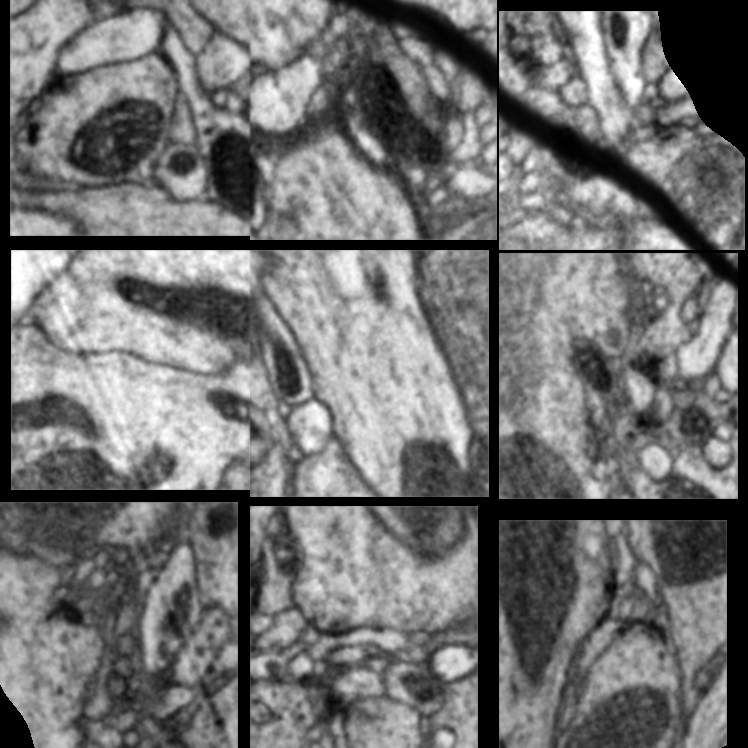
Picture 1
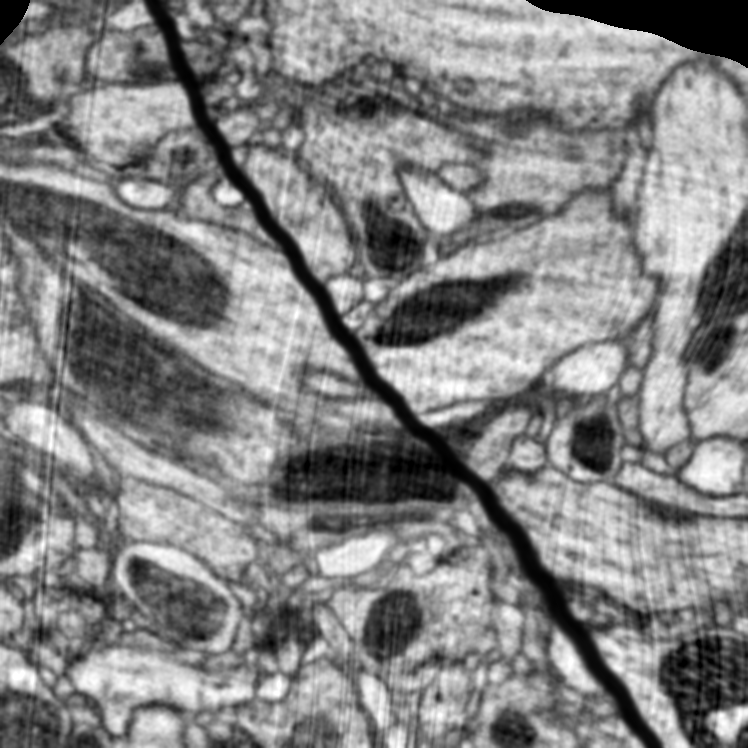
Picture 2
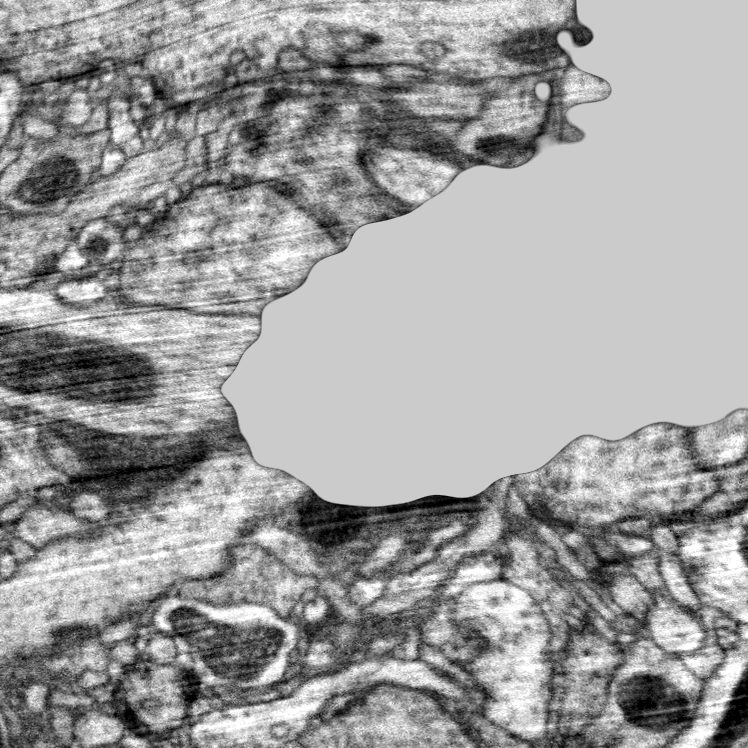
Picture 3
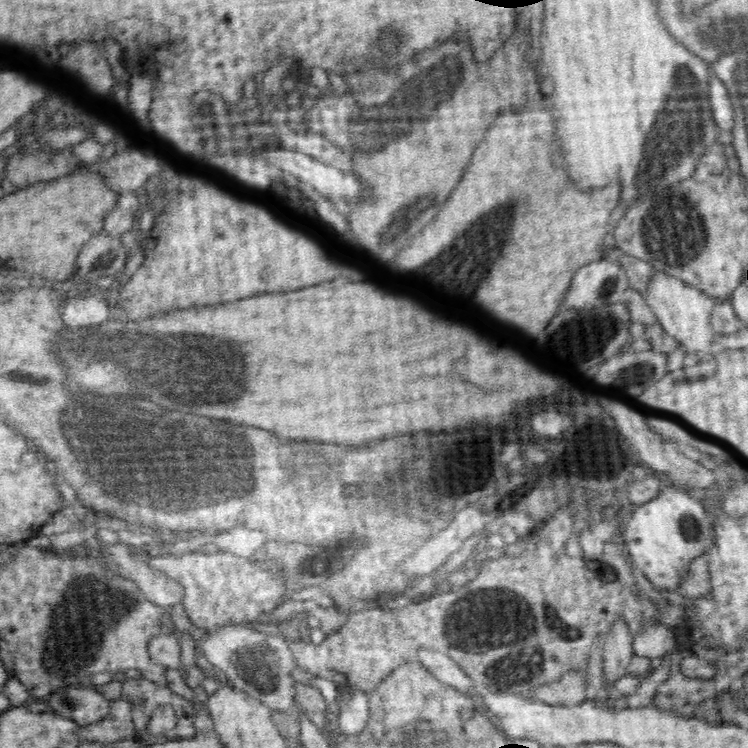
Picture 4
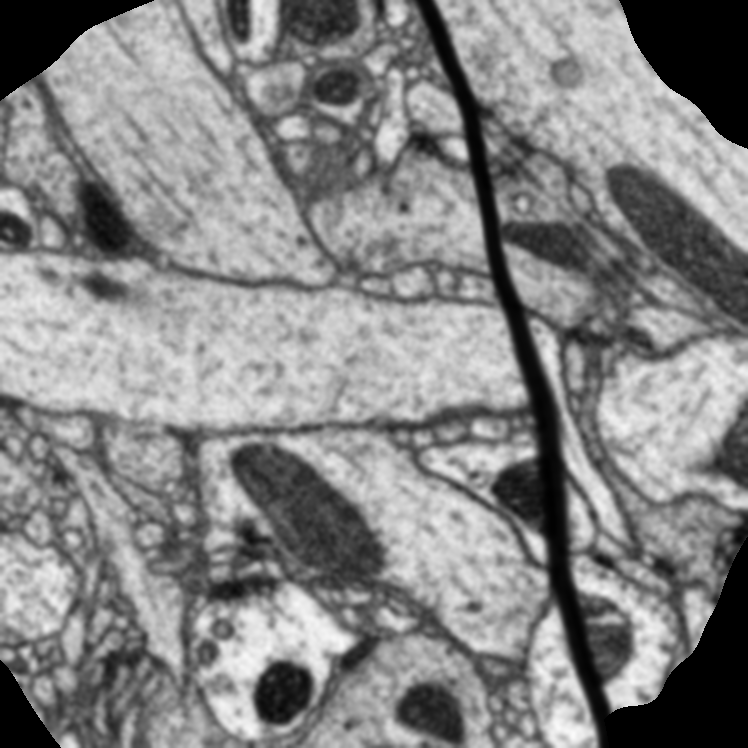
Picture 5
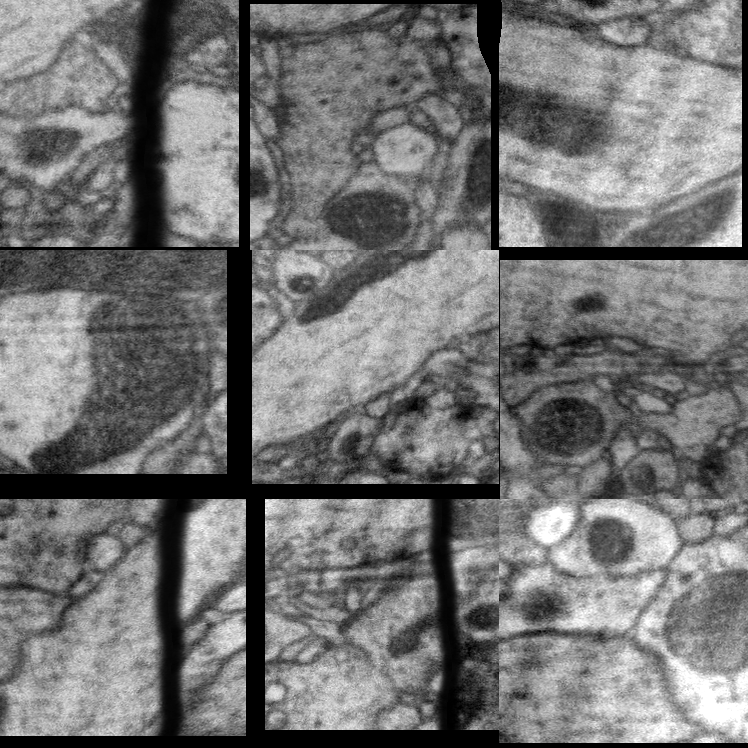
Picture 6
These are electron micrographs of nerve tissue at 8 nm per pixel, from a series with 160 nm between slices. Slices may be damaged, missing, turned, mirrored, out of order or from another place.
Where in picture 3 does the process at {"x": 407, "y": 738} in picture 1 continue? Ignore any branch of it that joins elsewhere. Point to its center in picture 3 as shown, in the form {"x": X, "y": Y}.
{"x": 26, "y": 242}

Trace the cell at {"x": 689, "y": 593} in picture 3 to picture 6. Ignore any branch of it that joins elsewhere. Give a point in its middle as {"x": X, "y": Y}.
{"x": 448, "y": 122}

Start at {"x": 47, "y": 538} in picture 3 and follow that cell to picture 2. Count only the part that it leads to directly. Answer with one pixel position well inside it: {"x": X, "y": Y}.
{"x": 43, "y": 427}

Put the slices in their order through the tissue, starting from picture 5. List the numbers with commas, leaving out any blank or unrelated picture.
5, 6, 3, 2, 4, 1

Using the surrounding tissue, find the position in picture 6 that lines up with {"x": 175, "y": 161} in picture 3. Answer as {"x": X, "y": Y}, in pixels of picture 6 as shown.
{"x": 698, "y": 414}

